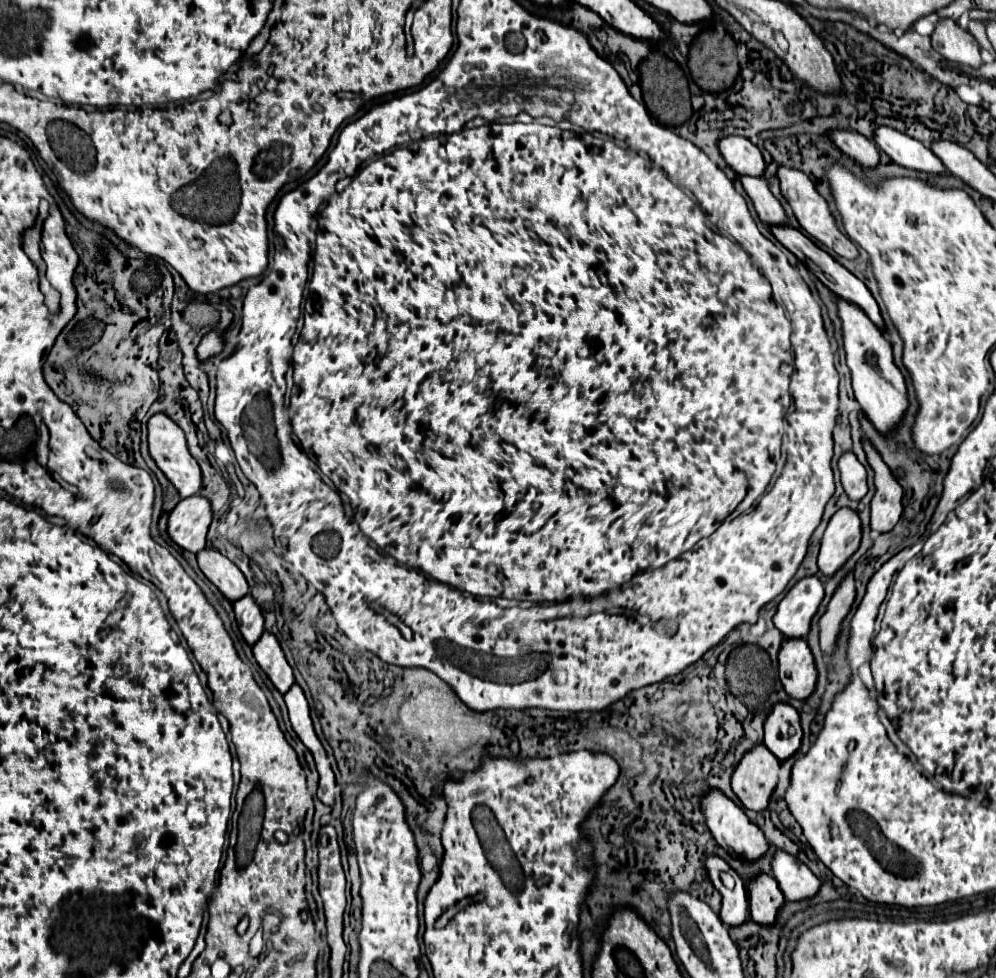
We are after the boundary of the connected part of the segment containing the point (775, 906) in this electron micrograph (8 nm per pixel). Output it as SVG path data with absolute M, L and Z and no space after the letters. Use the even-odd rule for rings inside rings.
M758 876L750 886L750 916L756 924L772 926L784 904L784 894L780 892L772 876Z

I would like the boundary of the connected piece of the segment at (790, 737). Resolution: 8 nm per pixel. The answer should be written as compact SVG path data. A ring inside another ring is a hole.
M776 704L764 722L764 744L778 758L790 758L802 744L798 712L788 704Z

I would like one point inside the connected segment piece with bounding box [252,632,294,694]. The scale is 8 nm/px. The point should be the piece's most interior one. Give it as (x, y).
(267, 651)

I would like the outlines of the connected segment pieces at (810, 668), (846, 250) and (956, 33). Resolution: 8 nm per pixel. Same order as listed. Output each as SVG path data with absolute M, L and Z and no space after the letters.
M786 640L778 654L778 664L778 676L786 694L794 700L806 700L814 692L818 680L814 656L806 640Z
M780 166L778 168L778 180L780 180L780 188L782 188L782 194L784 198L788 200L788 204L792 206L792 212L794 216L798 218L800 226L814 238L818 240L820 244L824 244L828 250L836 252L838 256L842 258L848 258L848 260L854 260L858 256L858 248L852 244L852 240L848 236L844 236L838 226L836 226L836 220L834 216L830 214L830 208L828 208L828 202L818 194L818 190L814 188L814 182L800 170L794 170L794 168L786 168L786 166Z
M940 20L932 32L932 48L946 60L964 64L970 68L980 68L980 46L974 36L962 30L954 20Z

